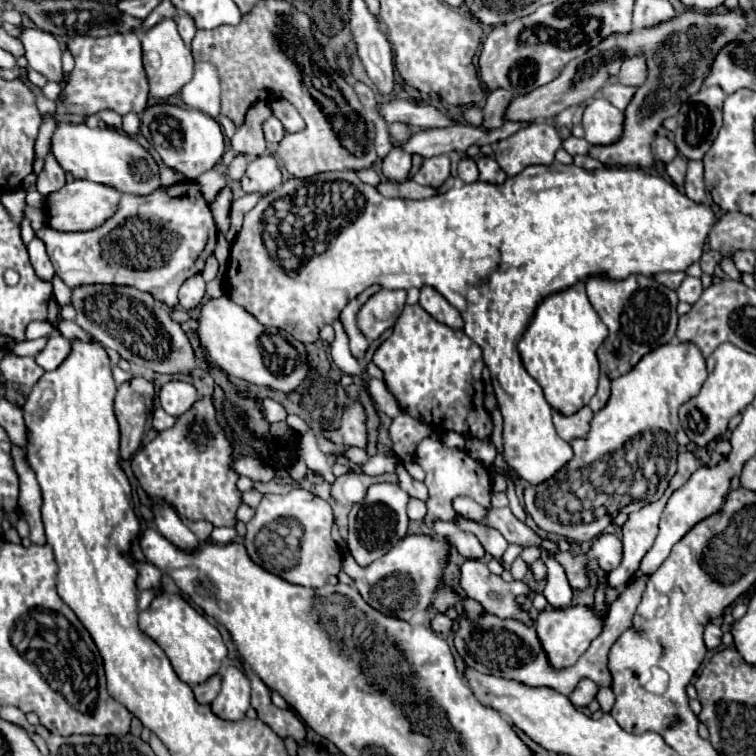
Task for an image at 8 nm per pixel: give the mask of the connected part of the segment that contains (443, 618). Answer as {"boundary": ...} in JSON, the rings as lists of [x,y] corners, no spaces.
{"boundary":[[[436,614],[432,620],[432,630],[438,634],[448,634],[452,632],[452,620],[446,614]]]}

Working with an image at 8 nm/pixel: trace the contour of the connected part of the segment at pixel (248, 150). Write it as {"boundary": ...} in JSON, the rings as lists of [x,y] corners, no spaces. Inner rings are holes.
{"boundary":[[[256,102],[250,106],[244,124],[232,136],[232,148],[246,156],[262,156],[266,152],[266,140],[262,134],[262,124],[270,116],[266,102]]]}

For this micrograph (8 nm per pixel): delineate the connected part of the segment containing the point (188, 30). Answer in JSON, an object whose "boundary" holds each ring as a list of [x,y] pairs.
{"boundary":[[[178,12],[178,16],[176,16],[176,24],[178,24],[178,32],[180,32],[184,44],[190,46],[192,38],[194,38],[194,34],[196,34],[196,26],[194,26],[192,18],[188,18],[188,14],[184,14],[184,12]]]}

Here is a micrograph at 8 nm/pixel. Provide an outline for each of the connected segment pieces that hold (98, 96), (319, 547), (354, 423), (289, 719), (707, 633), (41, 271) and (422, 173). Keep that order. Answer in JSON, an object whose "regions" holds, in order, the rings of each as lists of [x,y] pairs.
{"regions":[[[[134,32],[110,34],[104,38],[72,36],[68,50],[74,56],[74,70],[64,86],[64,106],[70,114],[90,116],[102,110],[114,110],[120,116],[128,112],[140,114],[148,104],[148,78],[142,66],[140,38]]],[[[296,488],[288,494],[264,494],[256,508],[256,516],[246,524],[248,532],[244,546],[250,558],[264,570],[292,584],[320,588],[330,576],[342,570],[340,548],[330,536],[332,524],[334,512],[330,504],[308,490]]],[[[352,402],[342,416],[342,424],[338,430],[324,432],[326,438],[334,440],[336,444],[350,444],[358,448],[366,448],[366,424],[364,424],[364,410],[360,402]]],[[[250,670],[246,674],[252,682],[252,706],[256,708],[258,718],[262,722],[266,722],[278,736],[282,736],[282,738],[292,736],[298,744],[304,744],[306,742],[306,726],[302,724],[302,720],[290,710],[276,708],[270,700],[270,690],[264,686],[264,682]]],[[[708,624],[704,630],[704,642],[708,650],[716,650],[722,644],[722,630],[716,624]]],[[[34,238],[30,244],[28,244],[28,254],[30,254],[30,262],[36,270],[36,276],[44,282],[50,282],[54,278],[54,268],[52,268],[52,262],[46,254],[46,248],[42,244],[42,240]]],[[[446,154],[426,158],[420,170],[412,176],[414,182],[422,186],[434,186],[434,188],[440,188],[448,178],[450,178],[450,160]]]]}

